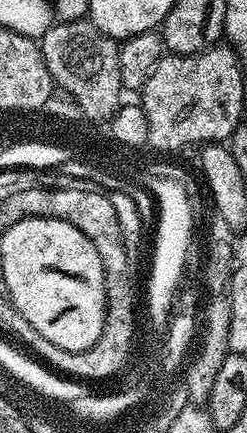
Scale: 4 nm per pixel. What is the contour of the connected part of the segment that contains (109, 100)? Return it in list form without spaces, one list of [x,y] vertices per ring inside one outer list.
[[[85,20],[73,21],[72,23],[64,23],[63,21],[60,21],[51,25],[48,32],[42,38],[40,38],[40,44],[42,47],[42,54],[44,55],[44,63],[50,72],[50,78],[54,80],[55,86],[57,86],[61,92],[67,94],[69,100],[73,102],[74,105],[75,103],[78,104],[78,109],[80,111],[78,113],[81,114],[83,118],[94,120],[96,122],[111,120],[111,118],[113,118],[114,114],[117,112],[119,106],[121,106],[124,101],[124,98],[122,98],[122,96],[124,96],[124,90],[122,87],[122,80],[120,79],[120,59],[118,58],[118,50],[120,48],[119,42],[113,37],[104,35],[89,20]]]

